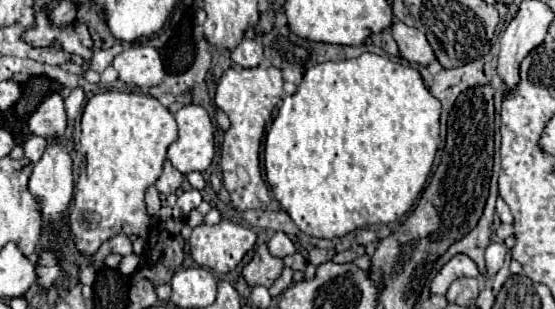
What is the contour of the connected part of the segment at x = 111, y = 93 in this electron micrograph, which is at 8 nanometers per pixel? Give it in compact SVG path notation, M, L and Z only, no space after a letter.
M107 90L91 96L81 116L81 152L85 152L87 168L85 182L77 184L77 194L69 208L69 226L73 242L79 252L95 254L97 248L117 234L147 238L151 228L151 216L145 210L143 194L161 176L167 148L177 140L177 124L173 114L153 96L139 92Z

